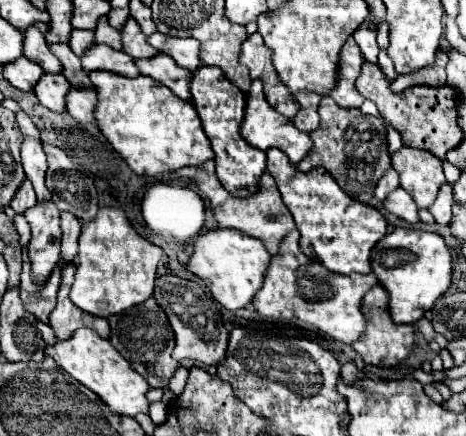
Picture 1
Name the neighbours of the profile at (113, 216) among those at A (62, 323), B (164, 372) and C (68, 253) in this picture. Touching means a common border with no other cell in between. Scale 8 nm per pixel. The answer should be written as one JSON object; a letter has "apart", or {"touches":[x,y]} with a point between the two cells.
{"A":{"touches":[75,304]},"B":{"touches":[129,308]},"C":{"touches":[78,243]}}

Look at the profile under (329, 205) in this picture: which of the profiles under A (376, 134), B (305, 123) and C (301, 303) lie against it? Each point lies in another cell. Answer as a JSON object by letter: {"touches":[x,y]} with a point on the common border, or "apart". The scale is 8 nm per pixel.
{"A":{"touches":[335,181]},"B":"apart","C":{"touches":[321,263]}}

